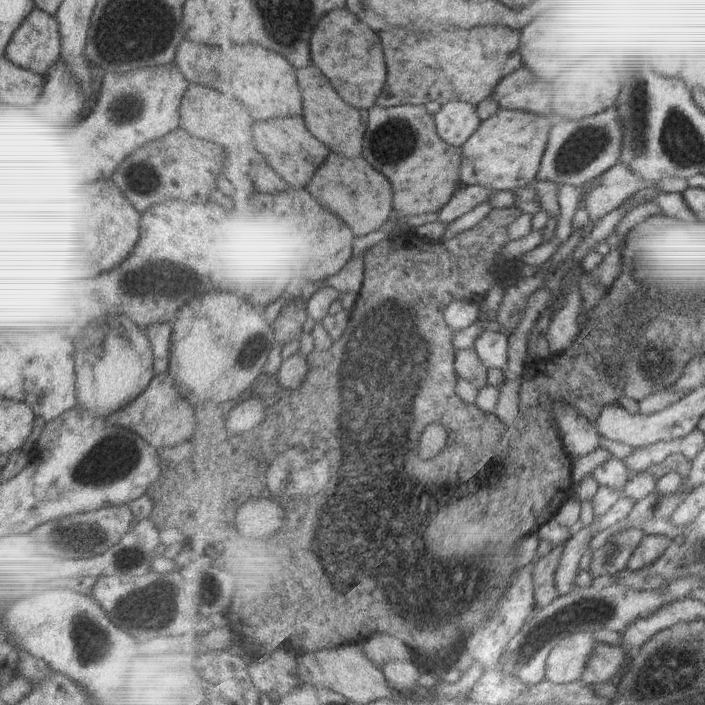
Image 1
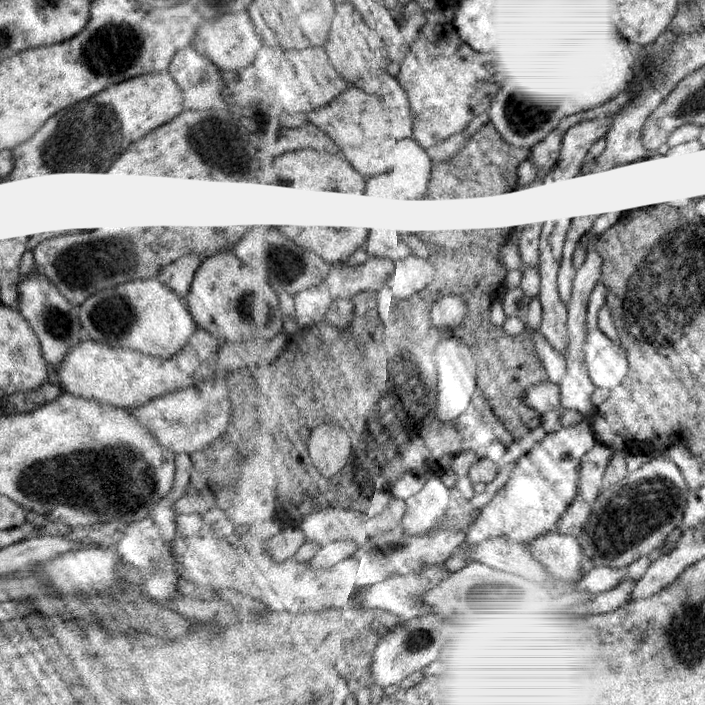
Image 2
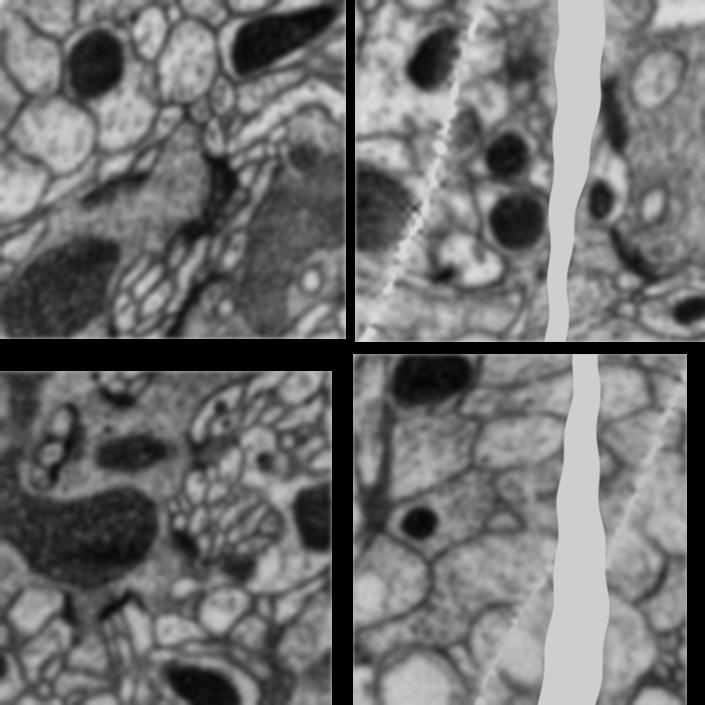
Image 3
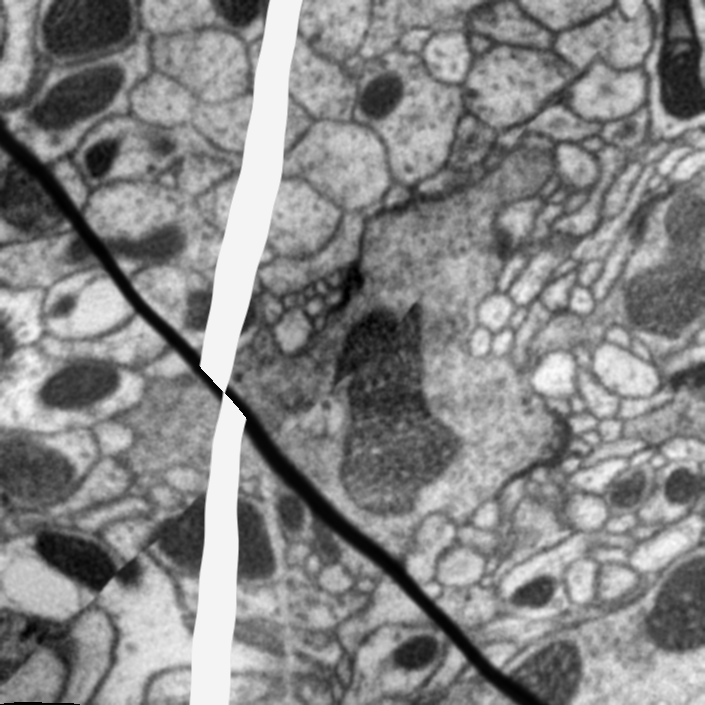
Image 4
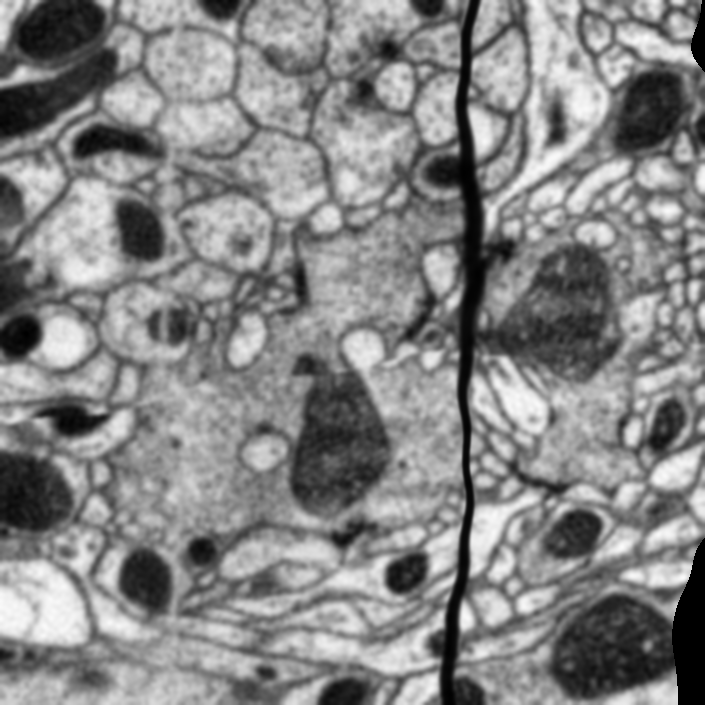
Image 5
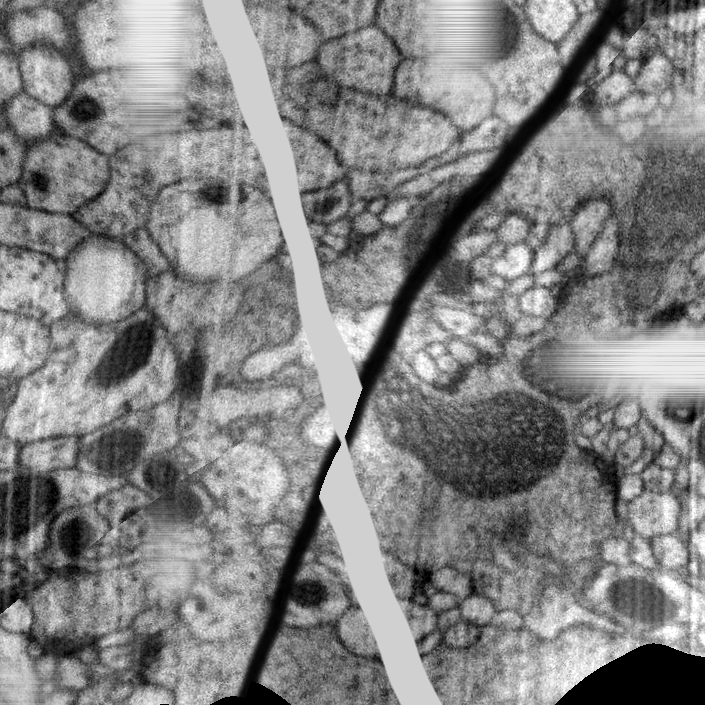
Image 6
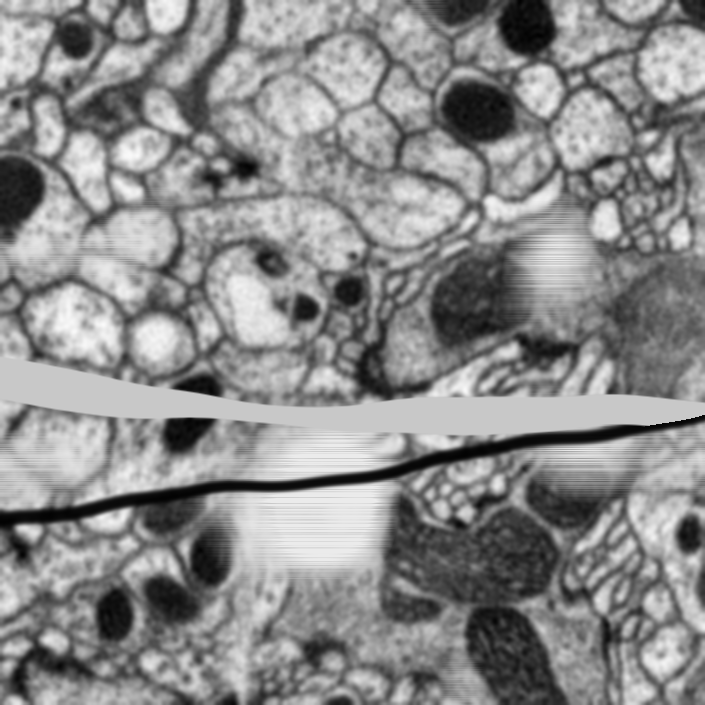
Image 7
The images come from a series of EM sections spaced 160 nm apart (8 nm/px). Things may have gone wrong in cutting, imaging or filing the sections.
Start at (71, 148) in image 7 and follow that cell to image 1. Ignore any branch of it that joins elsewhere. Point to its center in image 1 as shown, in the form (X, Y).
(61, 98)

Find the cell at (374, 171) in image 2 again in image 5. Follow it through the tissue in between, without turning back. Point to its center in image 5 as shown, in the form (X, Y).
(289, 175)

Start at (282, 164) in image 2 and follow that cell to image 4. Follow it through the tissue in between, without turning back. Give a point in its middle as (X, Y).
(297, 220)

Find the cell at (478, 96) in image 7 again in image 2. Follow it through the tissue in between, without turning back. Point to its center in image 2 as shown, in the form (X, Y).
(448, 84)

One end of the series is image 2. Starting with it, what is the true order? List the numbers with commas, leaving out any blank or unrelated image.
2, 5, 4, 1, 3, 6, 7

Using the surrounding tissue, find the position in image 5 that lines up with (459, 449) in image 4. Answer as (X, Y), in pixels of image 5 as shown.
(403, 462)

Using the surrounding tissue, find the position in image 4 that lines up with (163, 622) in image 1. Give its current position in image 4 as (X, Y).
(250, 558)

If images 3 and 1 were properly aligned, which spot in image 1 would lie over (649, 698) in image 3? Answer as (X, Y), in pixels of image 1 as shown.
(254, 397)

